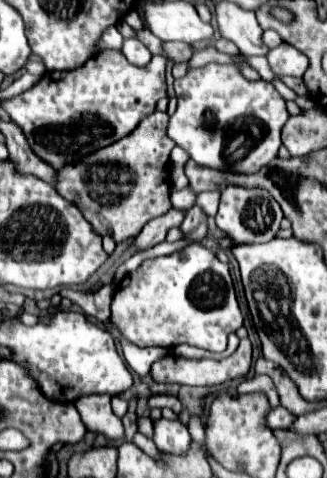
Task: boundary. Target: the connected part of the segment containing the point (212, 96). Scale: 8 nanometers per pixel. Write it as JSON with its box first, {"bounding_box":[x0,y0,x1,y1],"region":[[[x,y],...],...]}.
{"bounding_box":[166,63,290,175],"region":[[[208,63],[176,79],[174,89],[178,109],[170,117],[166,133],[198,165],[254,175],[278,157],[282,145],[280,133],[290,115],[286,111],[286,101],[272,83],[262,79],[248,81],[234,65]]]}

